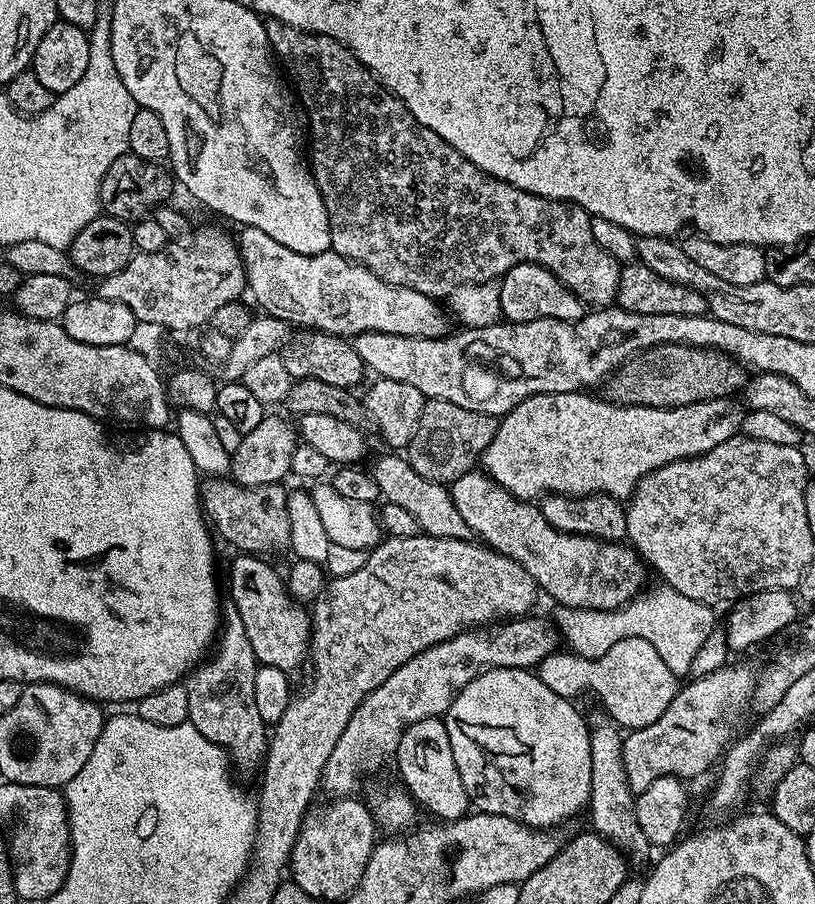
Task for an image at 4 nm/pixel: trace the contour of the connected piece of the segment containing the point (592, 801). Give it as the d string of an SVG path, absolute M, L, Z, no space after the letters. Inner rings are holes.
M601 711L590 716L590 794L587 811L592 811L591 831L609 840L615 848L619 848L633 865L649 863L650 845L646 834L642 834L642 826L638 826L636 813L636 796L630 790L630 782L626 778L626 766L622 762L622 732Z

